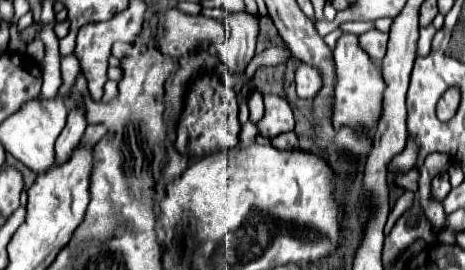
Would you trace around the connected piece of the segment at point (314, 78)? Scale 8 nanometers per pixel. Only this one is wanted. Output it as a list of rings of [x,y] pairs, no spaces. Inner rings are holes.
[[[300,65],[296,71],[296,93],[302,99],[312,99],[314,93],[322,87],[320,73],[310,65]]]

